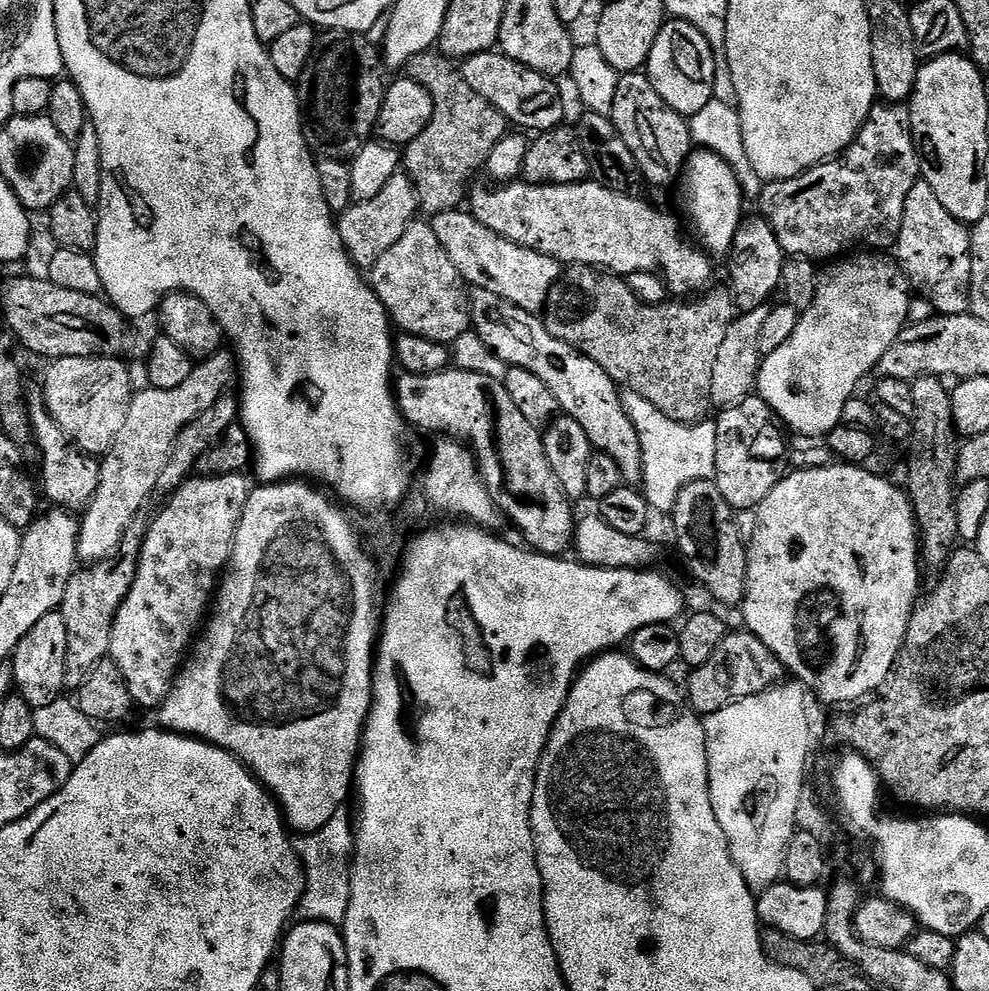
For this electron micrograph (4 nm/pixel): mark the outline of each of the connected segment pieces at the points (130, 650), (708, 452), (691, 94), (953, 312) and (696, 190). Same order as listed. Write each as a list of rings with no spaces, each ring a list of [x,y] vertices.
[[[200,474],[189,478],[182,487],[165,499],[168,501],[157,514],[156,521],[147,525],[144,544],[140,547],[140,557],[136,562],[134,580],[112,622],[108,646],[110,658],[128,683],[133,705],[140,707],[141,704],[144,708],[159,709],[168,696],[168,691],[172,689],[172,682],[186,659],[186,653],[193,647],[194,637],[201,631],[202,621],[218,588],[218,577],[232,558],[232,543],[236,540],[236,531],[250,491],[250,483],[248,484],[246,477],[244,474]]]
[[[625,391],[621,400],[642,444],[643,478],[640,484],[643,494],[655,513],[671,513],[682,486],[715,477],[716,423],[712,420],[703,420],[698,424],[674,422],[641,395],[630,391]]]
[[[669,19],[650,50],[646,75],[666,106],[674,109],[679,116],[691,118],[702,110],[702,106],[706,106],[706,102],[714,99],[718,75],[716,60],[718,64],[717,53],[706,42],[704,35],[690,26],[690,22]]]
[[[924,179],[917,180],[909,196],[906,197],[906,210],[902,210],[902,230],[894,245],[894,253],[896,252],[897,256],[895,259],[904,274],[904,279],[915,291],[917,288],[920,291],[917,293],[941,316],[962,316],[969,311],[972,285],[971,251],[972,237],[969,229],[942,207],[942,202],[938,202],[938,194],[930,190],[930,186]]]
[[[693,151],[684,163],[680,196],[688,211],[688,220],[696,231],[695,239],[699,247],[713,257],[727,254],[732,248],[734,234],[740,229],[740,221],[745,219],[744,192],[740,184],[741,177],[721,156],[713,152]]]

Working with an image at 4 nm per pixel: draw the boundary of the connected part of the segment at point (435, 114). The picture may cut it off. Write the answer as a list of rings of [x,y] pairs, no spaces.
[[[429,50],[410,58],[406,65],[406,76],[407,79],[419,84],[432,101],[432,117],[426,130],[422,130],[422,134],[418,134],[418,138],[414,138],[414,142],[406,145],[402,152],[402,168],[412,179],[419,211],[423,215],[425,212],[425,217],[431,218],[455,209],[459,205],[456,203],[460,199],[460,203],[465,199],[473,183],[472,175],[476,171],[478,173],[481,171],[482,161],[490,154],[490,150],[503,136],[509,135],[510,125],[508,119],[497,108],[490,106],[490,102],[486,102],[486,98],[474,94],[474,90],[466,86],[466,82],[460,77],[457,65],[439,51]]]

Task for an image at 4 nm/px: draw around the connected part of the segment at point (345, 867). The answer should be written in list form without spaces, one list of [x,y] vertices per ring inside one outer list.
[[[347,807],[340,808],[322,826],[322,830],[301,835],[295,841],[296,855],[302,869],[300,920],[317,920],[323,924],[343,925],[350,906],[350,869],[354,851],[354,820]]]

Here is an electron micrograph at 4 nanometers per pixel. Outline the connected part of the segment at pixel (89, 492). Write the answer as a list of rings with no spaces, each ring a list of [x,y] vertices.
[[[29,387],[26,392],[26,407],[30,436],[36,440],[36,448],[40,451],[40,480],[42,492],[48,495],[49,505],[73,514],[83,513],[88,507],[90,498],[94,498],[94,490],[98,490],[100,477],[100,460],[95,455],[81,452],[68,435],[52,420],[47,406],[44,405],[44,393],[39,387]]]

